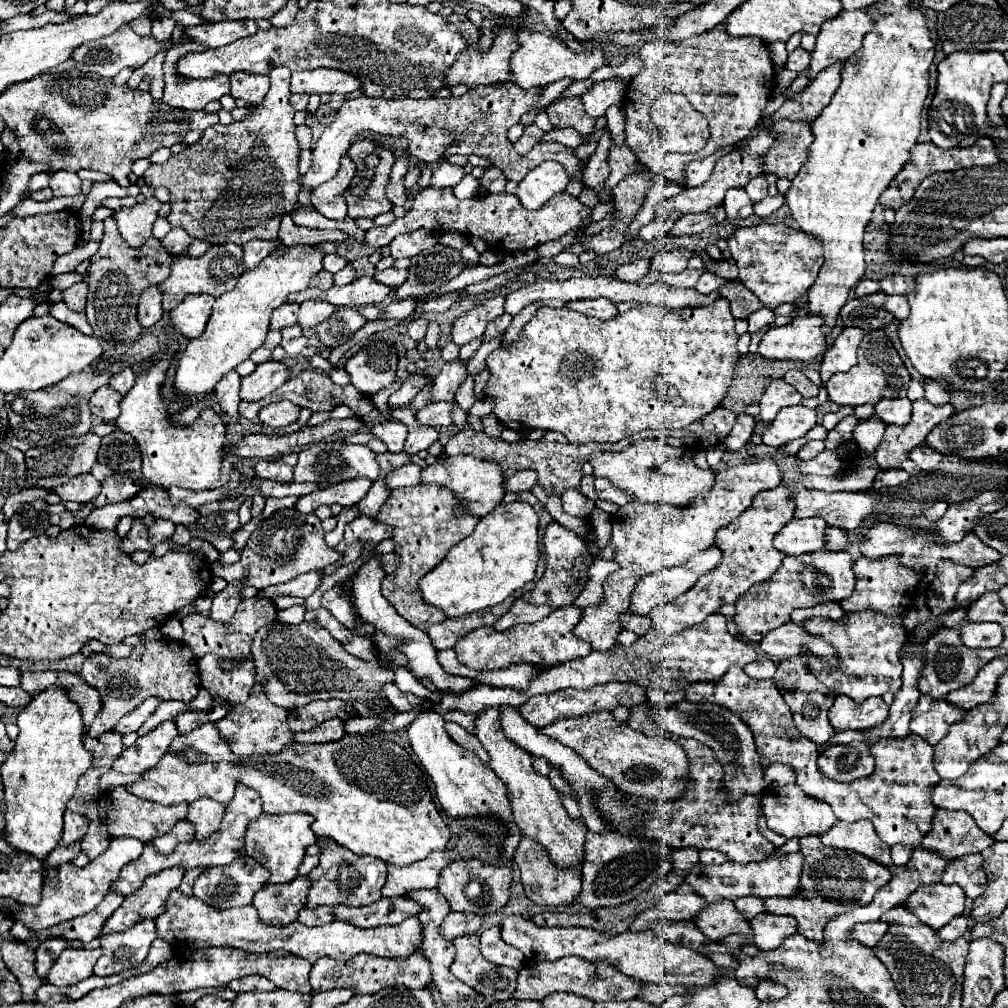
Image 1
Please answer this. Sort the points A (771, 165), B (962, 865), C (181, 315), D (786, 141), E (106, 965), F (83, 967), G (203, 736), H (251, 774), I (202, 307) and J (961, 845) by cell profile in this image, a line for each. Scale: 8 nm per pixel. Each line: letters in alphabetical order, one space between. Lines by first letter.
A D
B
C I
E
F
G H
J

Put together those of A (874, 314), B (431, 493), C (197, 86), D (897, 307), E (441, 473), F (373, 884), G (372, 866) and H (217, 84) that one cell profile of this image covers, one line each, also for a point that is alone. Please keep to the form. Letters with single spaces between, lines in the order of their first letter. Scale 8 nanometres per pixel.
A
B
C H
D
E
F G

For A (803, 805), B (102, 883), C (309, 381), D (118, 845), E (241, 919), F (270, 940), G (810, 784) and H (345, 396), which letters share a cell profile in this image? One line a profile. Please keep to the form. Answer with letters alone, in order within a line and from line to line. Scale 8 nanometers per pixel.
A
B D
C H
E F
G

